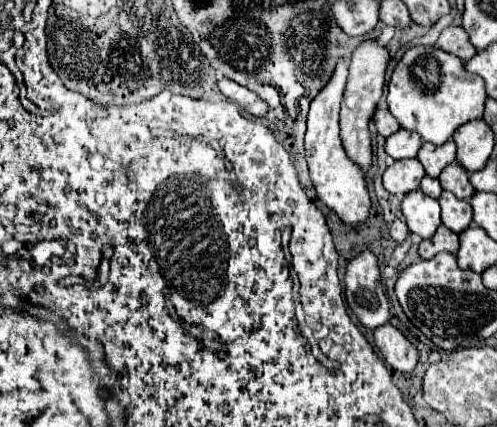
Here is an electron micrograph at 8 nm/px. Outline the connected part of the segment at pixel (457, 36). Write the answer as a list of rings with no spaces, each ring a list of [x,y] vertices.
[[[446,27],[436,43],[442,51],[452,53],[456,57],[460,57],[462,61],[468,61],[476,55],[476,49],[472,47],[472,43],[466,39],[466,33],[462,31],[462,27]]]

